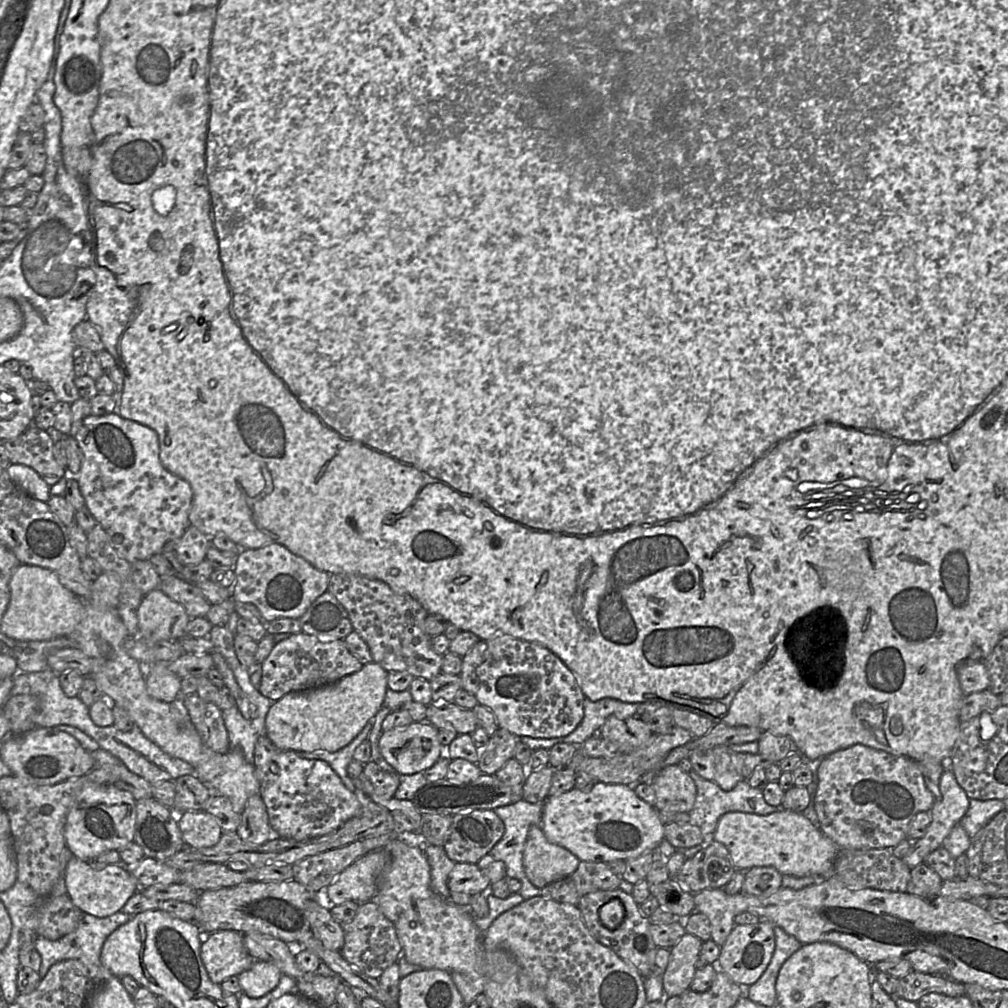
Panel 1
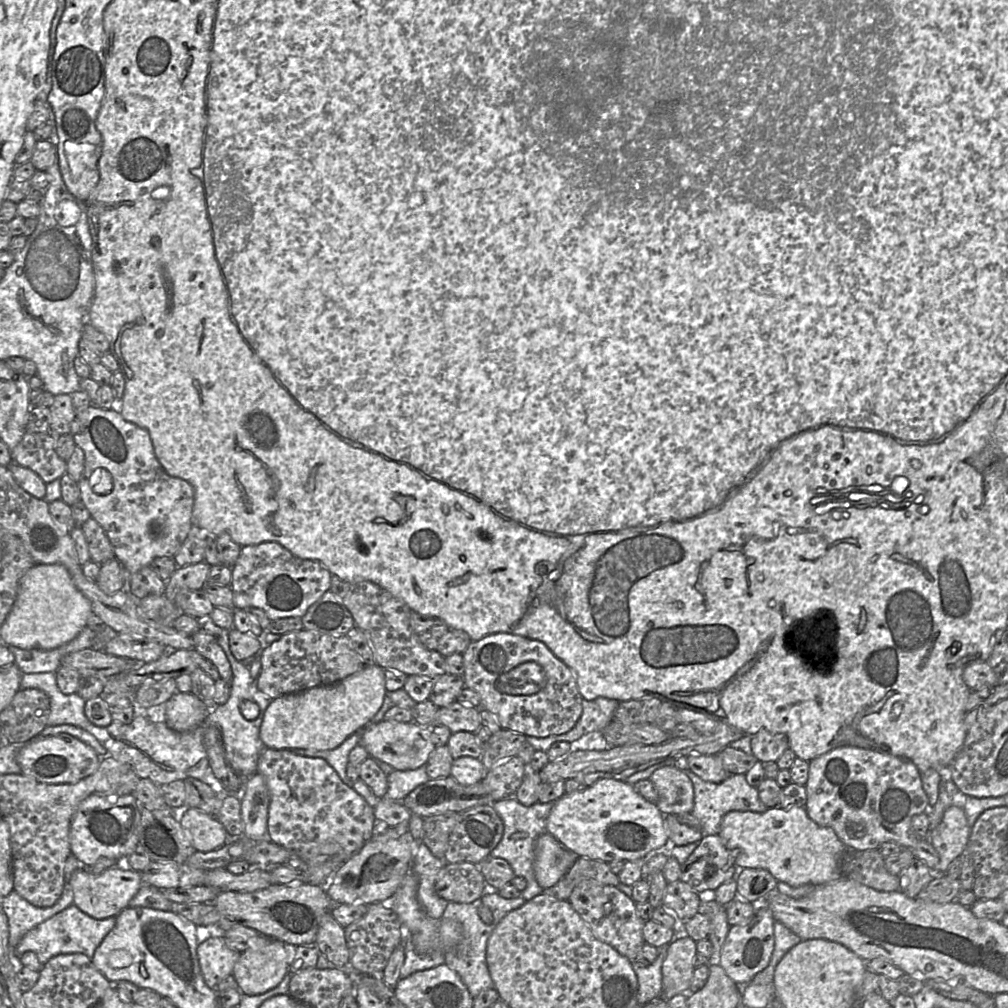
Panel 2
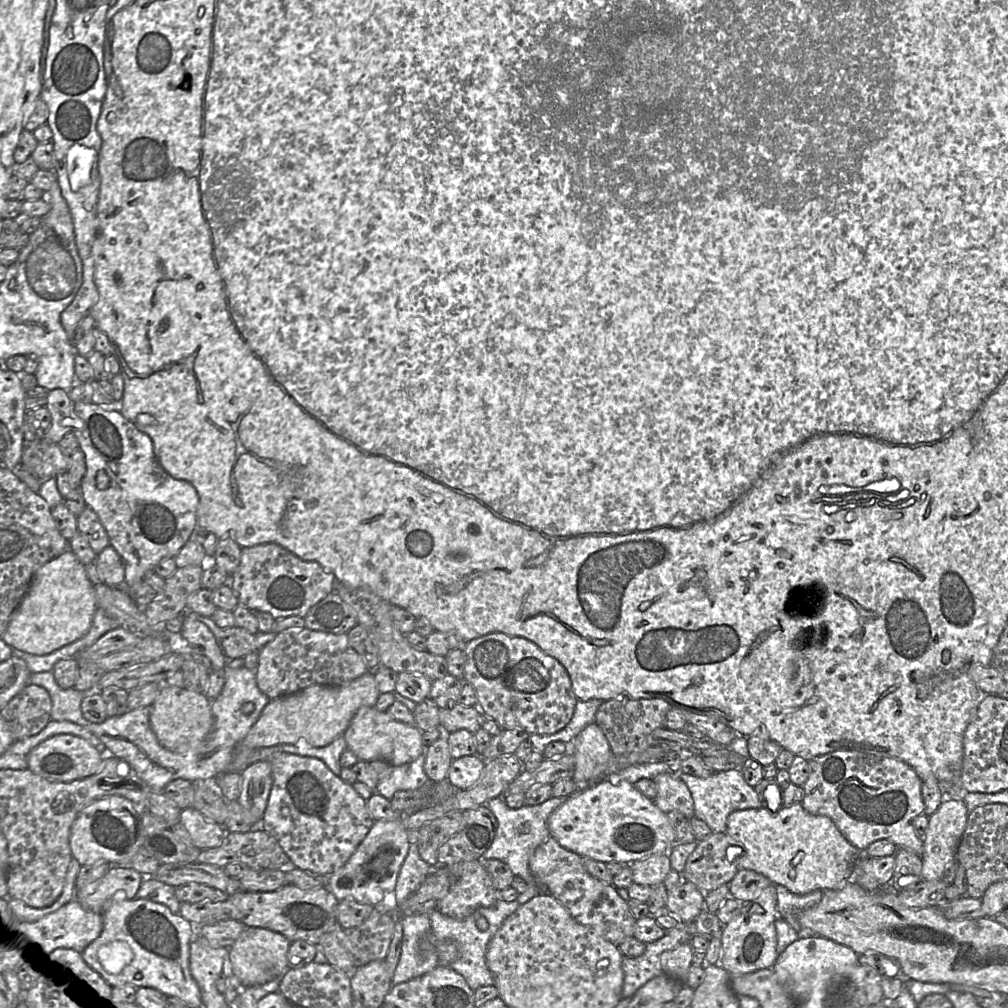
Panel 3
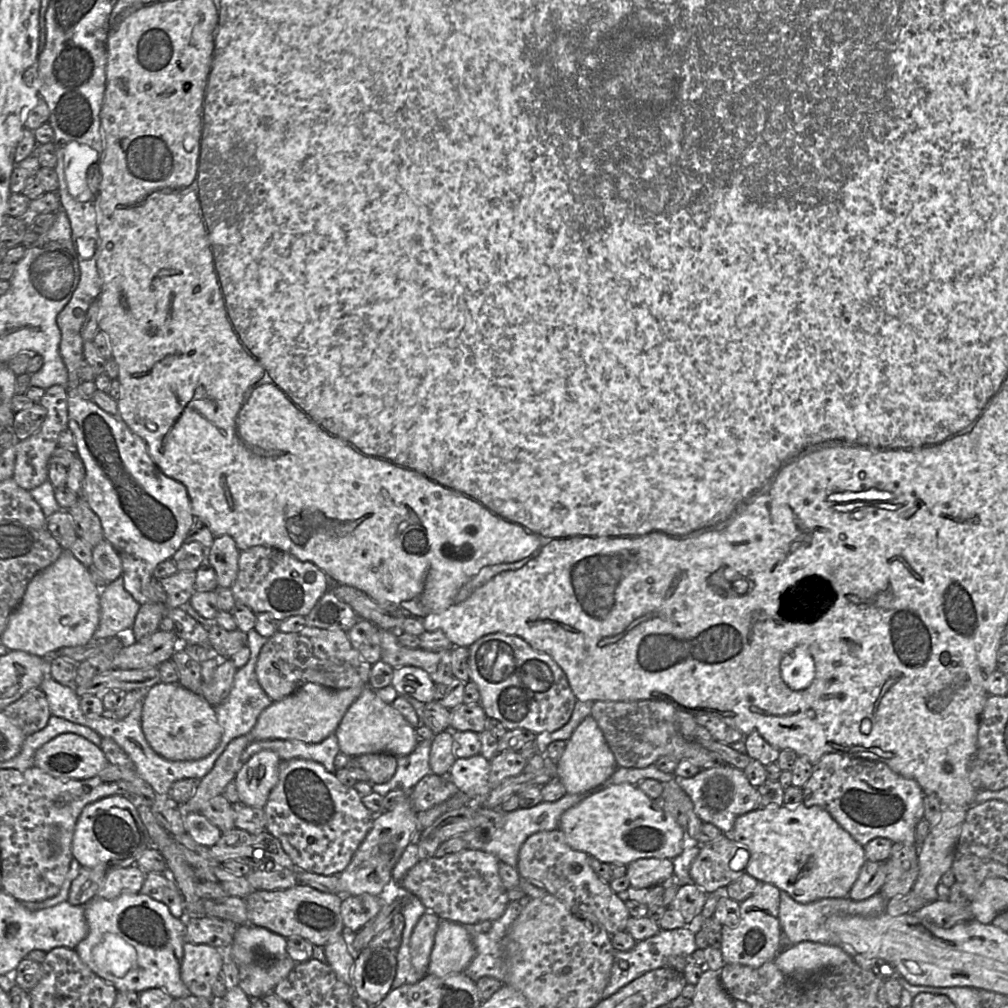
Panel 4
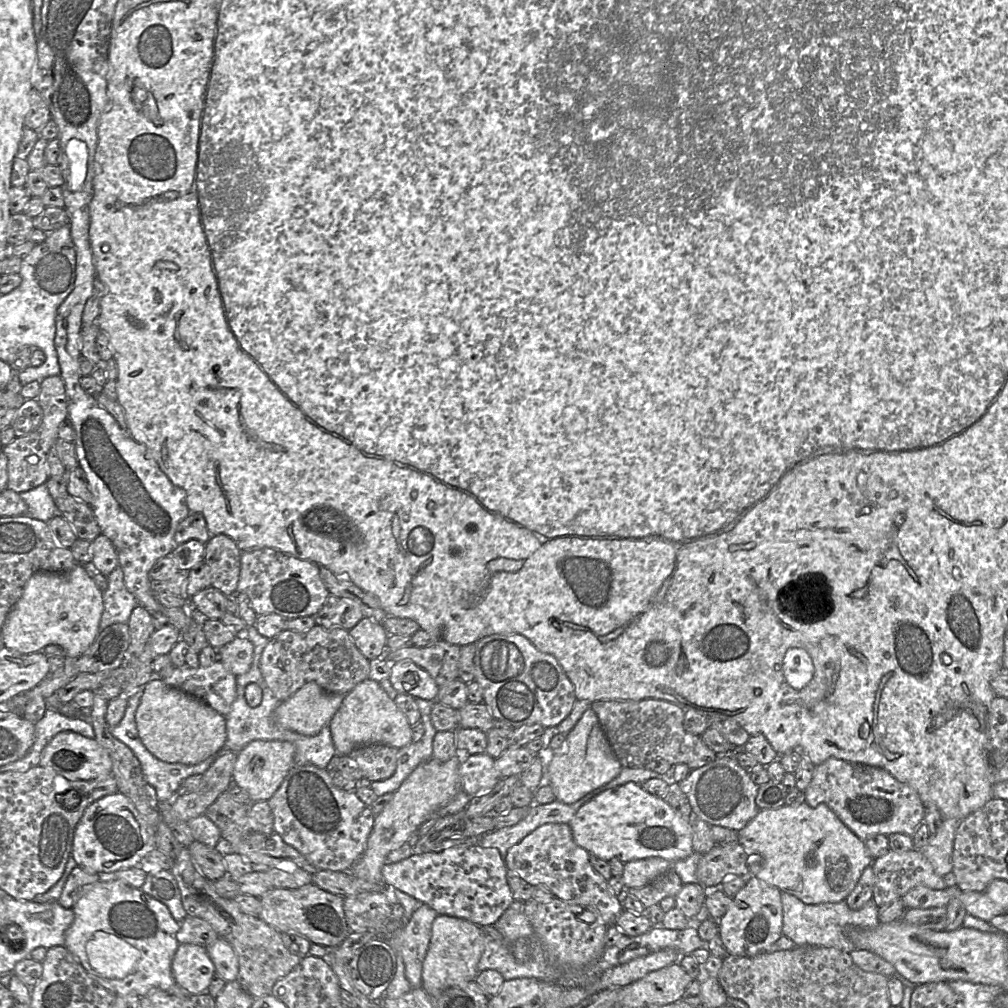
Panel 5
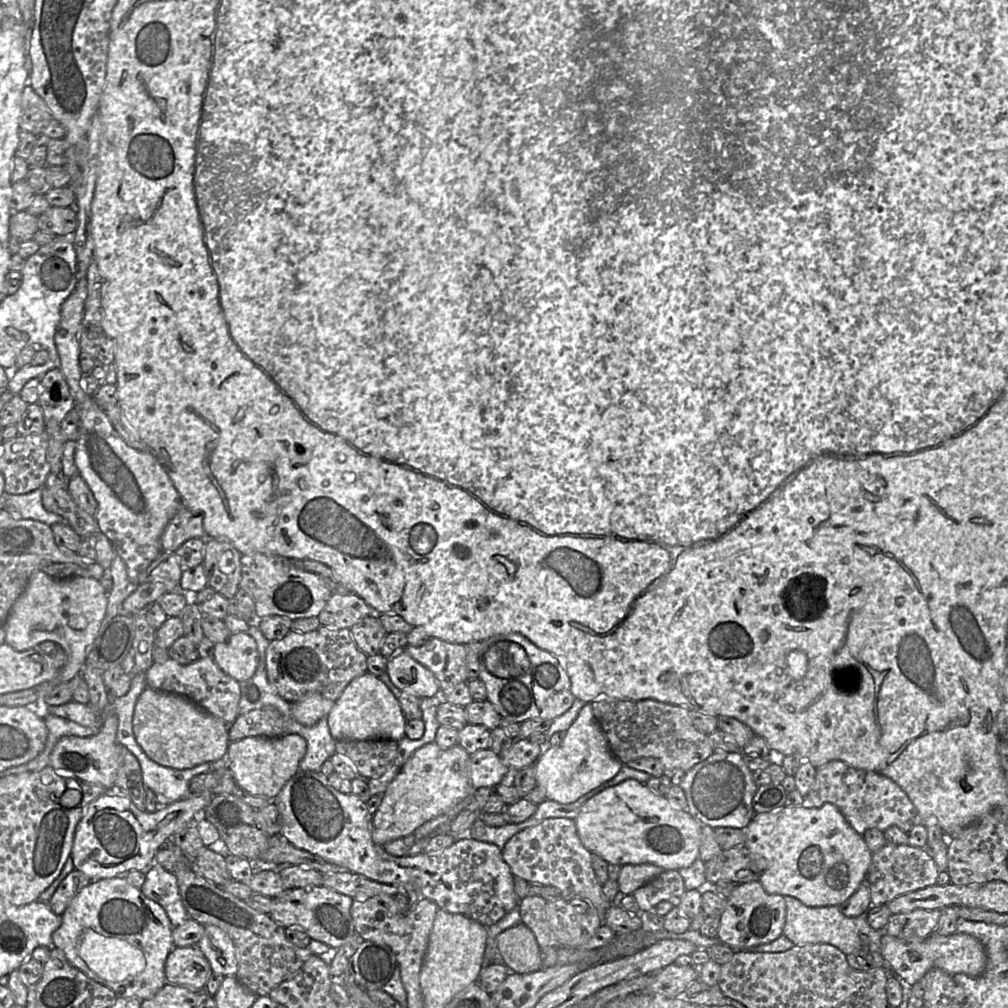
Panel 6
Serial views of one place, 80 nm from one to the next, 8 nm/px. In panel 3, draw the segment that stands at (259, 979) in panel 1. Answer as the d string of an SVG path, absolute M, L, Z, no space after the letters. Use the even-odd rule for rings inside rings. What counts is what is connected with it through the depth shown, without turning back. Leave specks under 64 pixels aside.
M245 927L236 942L229 948L228 972L234 974L244 988L264 985L280 975L285 975L288 967L288 949L291 941L282 934L259 927Z

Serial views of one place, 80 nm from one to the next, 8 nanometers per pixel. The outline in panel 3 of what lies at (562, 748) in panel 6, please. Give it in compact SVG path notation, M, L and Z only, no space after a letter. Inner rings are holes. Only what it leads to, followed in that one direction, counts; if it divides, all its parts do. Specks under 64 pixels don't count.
M595 722L568 743L568 753L575 758L572 779L578 789L588 789L607 777L606 764L613 753L605 734Z

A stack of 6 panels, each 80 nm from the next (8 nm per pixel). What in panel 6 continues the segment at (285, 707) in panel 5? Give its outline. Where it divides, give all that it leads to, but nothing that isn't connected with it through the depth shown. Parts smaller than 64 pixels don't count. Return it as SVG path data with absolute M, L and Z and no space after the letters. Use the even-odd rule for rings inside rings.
M313 692L291 703L290 711L297 722L305 726L312 726L321 718L327 717L334 704L335 701L323 697L318 692Z

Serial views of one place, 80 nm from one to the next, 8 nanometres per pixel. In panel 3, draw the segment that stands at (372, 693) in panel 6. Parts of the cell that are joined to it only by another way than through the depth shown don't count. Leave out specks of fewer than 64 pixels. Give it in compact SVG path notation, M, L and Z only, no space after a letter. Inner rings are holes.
M362 706L352 717L343 737L347 744L347 749L352 751L361 761L383 760L392 766L400 766L416 760L426 751L422 739L423 732L414 724L407 725L395 720L386 711L379 711L375 706Z

